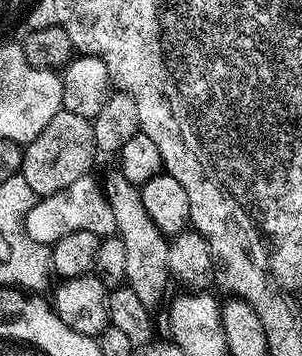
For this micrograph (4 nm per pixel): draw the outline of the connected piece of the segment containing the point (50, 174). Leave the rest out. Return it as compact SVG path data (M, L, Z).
M61 108L55 119L51 119L51 123L39 131L37 138L24 146L19 176L27 179L27 187L31 187L34 198L40 199L55 195L55 191L63 191L63 187L71 187L75 179L90 176L93 157L92 120L83 115L71 115L71 111Z

